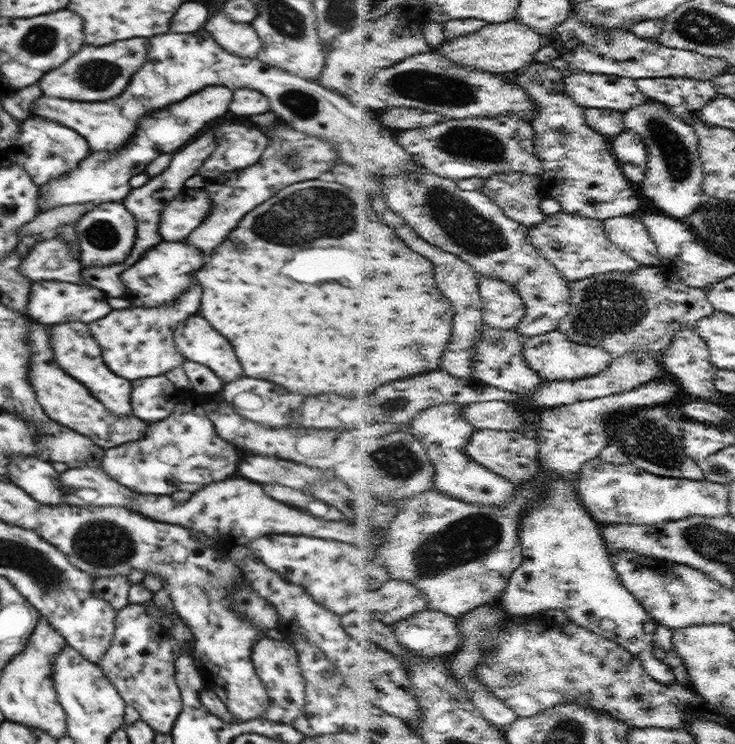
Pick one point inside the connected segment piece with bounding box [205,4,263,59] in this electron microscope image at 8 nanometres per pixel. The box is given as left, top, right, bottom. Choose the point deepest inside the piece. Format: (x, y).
(237, 38)

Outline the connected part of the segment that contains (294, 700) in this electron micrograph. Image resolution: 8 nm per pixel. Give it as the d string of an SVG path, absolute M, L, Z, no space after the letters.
M263 636L253 646L251 659L256 674L260 677L270 698L270 706L266 708L263 719L291 725L296 718L302 716L304 706L306 706L305 681L294 645L286 639L282 641Z

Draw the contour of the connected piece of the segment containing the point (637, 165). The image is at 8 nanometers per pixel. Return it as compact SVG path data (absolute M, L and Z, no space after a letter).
M629 128L612 139L615 153L629 178L634 183L644 183L651 164L647 140L639 132Z

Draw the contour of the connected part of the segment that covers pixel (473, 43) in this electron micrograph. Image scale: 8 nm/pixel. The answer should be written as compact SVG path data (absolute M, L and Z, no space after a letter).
M516 18L510 22L489 23L478 32L446 41L437 50L452 62L462 66L473 66L486 72L506 74L536 62L536 54L542 46L545 46L542 34Z

